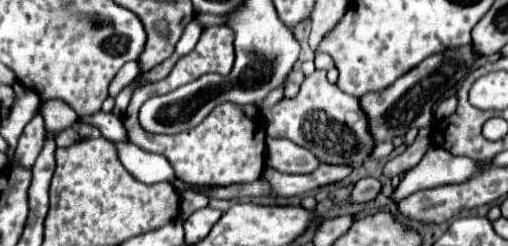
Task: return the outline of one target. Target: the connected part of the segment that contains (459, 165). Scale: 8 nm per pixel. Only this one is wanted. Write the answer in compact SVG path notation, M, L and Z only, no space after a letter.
M433 145L433 147L429 147L429 151L421 159L421 163L405 173L399 187L393 191L391 199L395 203L399 203L407 195L421 191L421 189L467 181L477 171L479 171L479 165L475 165L475 161L471 161L471 157L451 155L451 153L447 153L447 149L439 149Z

